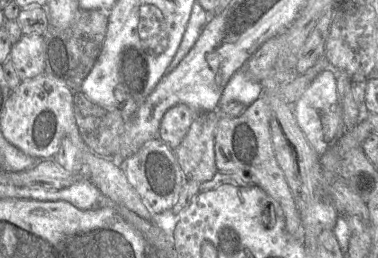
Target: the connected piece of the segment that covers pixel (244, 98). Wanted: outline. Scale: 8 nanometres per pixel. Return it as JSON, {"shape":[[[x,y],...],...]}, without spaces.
{"shape":[[[245,68],[237,71],[227,83],[220,101],[219,107],[236,101],[248,107],[263,94],[261,84],[251,78]]]}

